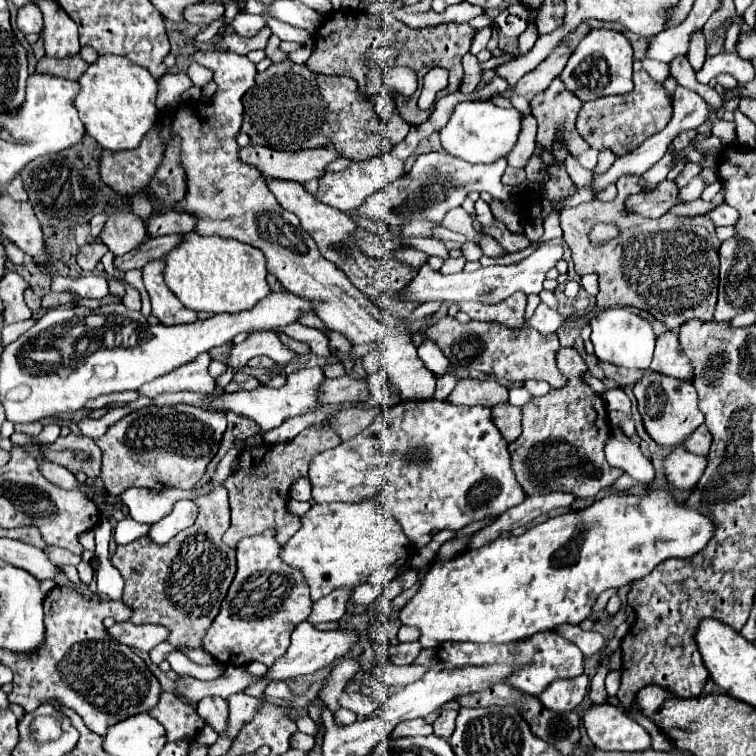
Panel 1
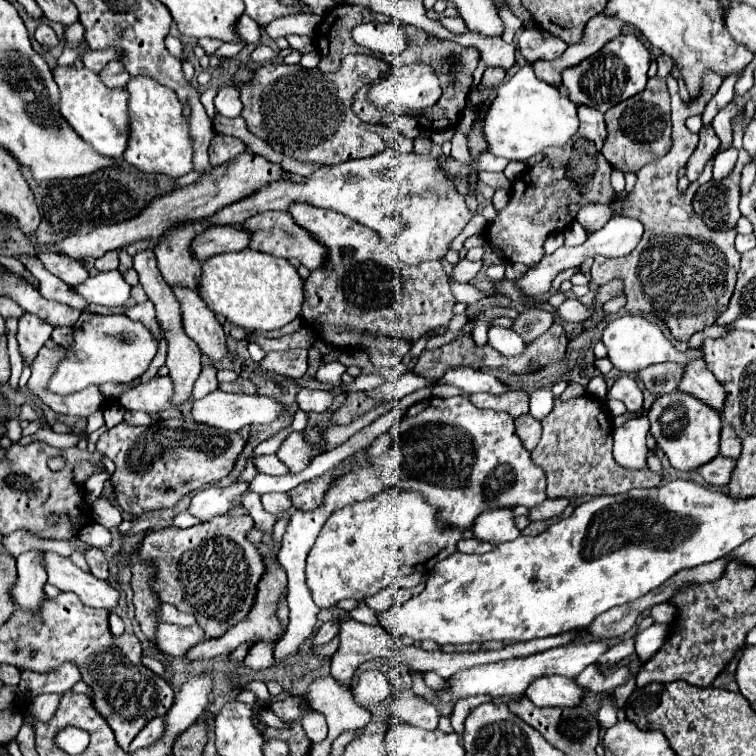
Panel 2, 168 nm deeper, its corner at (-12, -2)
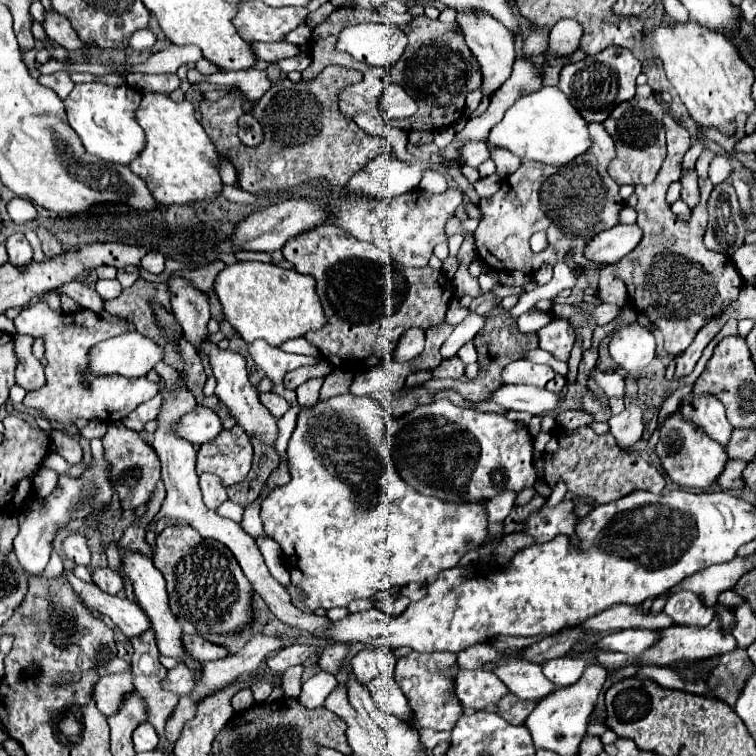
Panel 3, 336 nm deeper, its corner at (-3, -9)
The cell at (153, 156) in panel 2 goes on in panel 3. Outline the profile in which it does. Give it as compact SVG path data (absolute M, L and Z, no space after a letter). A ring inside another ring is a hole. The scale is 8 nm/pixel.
M145 93L137 109L137 121L145 129L147 147L139 159L131 161L131 171L143 175L151 183L151 191L163 205L183 205L191 201L207 201L221 193L219 151L195 119L195 107L189 101L175 103L169 95Z

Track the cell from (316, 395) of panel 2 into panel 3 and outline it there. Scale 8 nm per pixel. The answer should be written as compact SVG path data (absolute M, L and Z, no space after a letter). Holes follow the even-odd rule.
M259 393L259 401L271 411L271 415L273 417L281 417L291 405L283 399L283 397L279 397L279 395L275 395L275 393Z

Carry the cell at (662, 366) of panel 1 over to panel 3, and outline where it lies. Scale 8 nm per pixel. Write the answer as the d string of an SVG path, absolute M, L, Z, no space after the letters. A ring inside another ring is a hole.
M689 393L685 399L681 399L679 411L687 421L701 427L711 439L727 447L733 433L733 425L727 421L725 407L717 399L711 397L697 399L693 393Z

